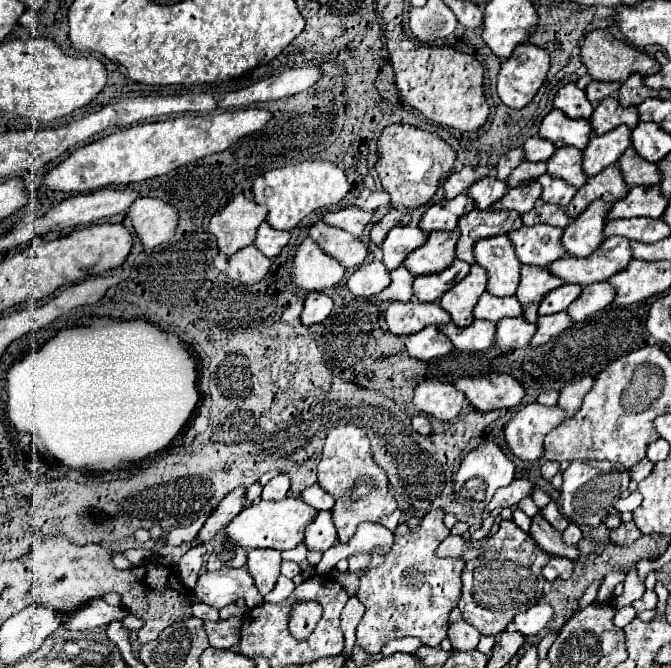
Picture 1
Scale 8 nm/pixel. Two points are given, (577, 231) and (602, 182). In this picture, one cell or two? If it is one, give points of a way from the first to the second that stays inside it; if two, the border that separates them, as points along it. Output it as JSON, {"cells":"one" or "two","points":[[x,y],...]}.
{"cells":"two","points":[[574,218],[576,218],[576,216],[579,216],[593,201],[603,200],[604,202],[612,204]]}

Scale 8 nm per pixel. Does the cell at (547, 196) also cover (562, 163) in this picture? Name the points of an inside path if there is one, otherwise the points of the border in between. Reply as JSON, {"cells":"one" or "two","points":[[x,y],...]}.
{"cells":"two","points":[[546,174],[551,175],[551,177],[563,179],[563,181],[566,181],[568,184],[571,184],[573,187],[576,187],[578,190]]}

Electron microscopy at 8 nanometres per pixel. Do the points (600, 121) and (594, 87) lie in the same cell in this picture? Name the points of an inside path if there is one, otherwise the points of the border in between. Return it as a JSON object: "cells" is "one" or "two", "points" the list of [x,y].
{"cells":"two","points":[[595,105],[599,101],[602,101],[607,97],[616,96]]}

